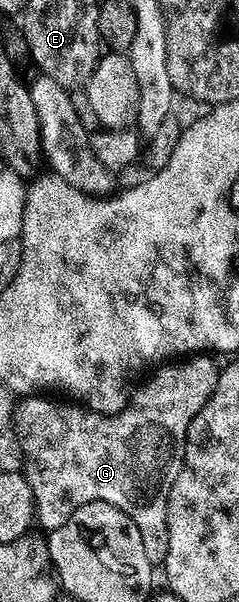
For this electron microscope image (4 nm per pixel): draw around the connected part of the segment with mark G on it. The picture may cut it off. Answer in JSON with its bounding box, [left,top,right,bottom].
[16,353,219,564]

